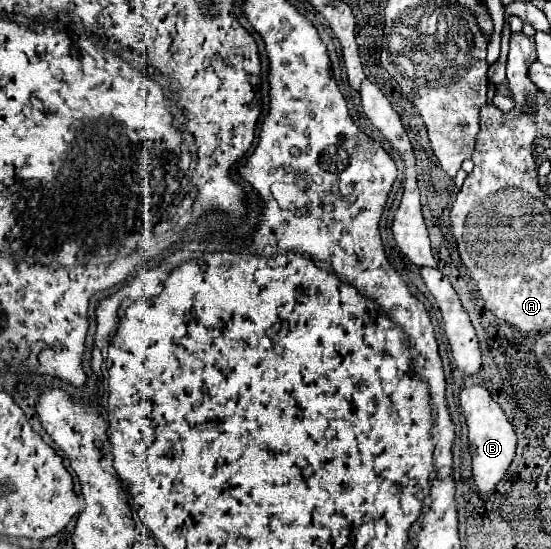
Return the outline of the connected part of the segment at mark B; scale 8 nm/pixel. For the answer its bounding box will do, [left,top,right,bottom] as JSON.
[459,386,515,492]

